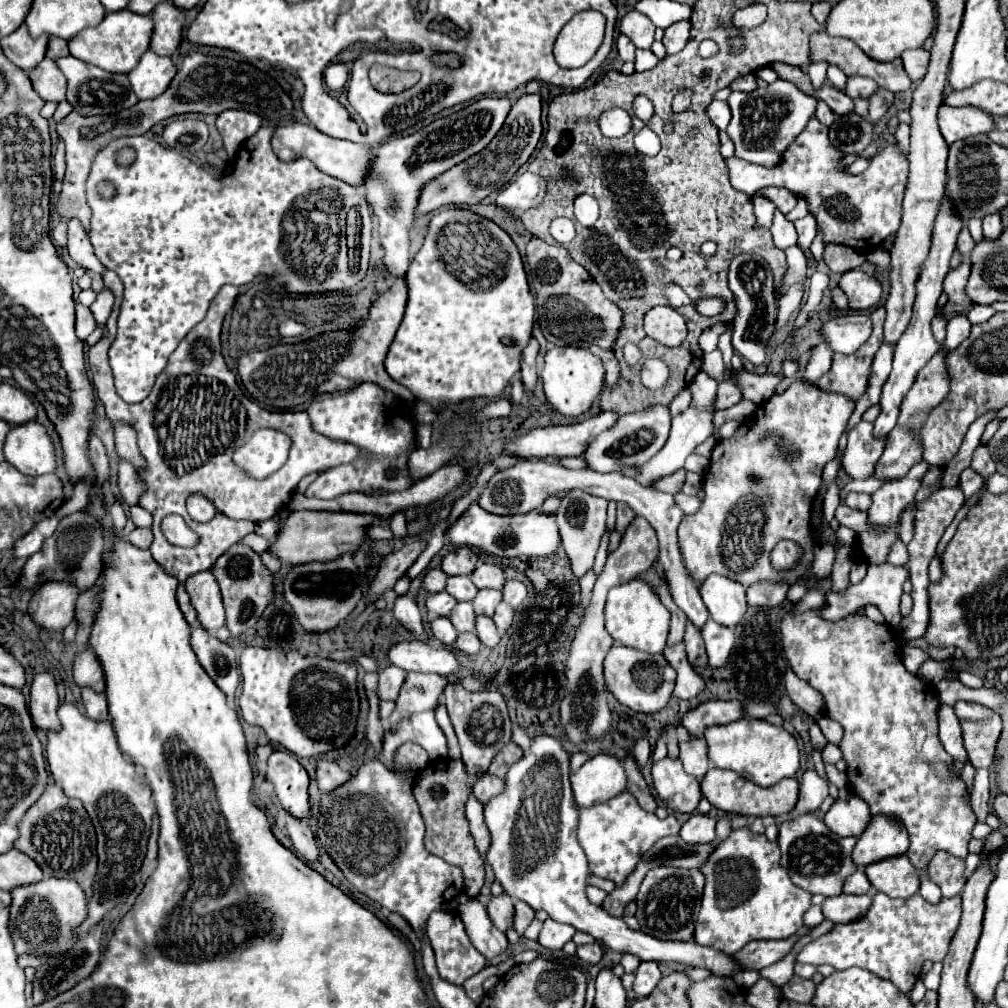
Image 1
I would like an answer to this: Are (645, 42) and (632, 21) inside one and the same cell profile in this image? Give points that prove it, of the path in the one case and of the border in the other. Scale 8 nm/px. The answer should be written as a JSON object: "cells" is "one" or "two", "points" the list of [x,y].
{"cells":"one","points":[[637,32]]}

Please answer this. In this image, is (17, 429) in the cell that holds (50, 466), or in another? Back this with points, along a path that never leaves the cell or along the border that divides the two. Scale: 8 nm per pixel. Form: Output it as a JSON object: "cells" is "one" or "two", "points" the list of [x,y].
{"cells":"one","points":[[39,445]]}

